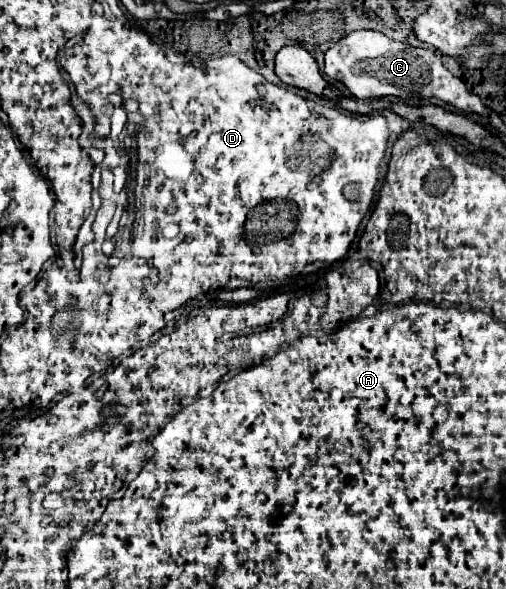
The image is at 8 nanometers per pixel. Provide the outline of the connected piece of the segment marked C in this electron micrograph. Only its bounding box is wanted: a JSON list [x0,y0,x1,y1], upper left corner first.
[324,31,488,117]

